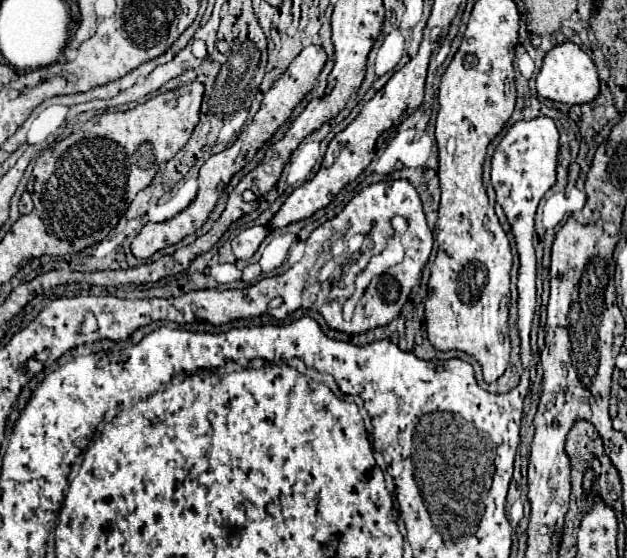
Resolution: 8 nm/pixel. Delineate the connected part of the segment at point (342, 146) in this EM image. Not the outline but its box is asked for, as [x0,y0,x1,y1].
[270,23,432,229]

